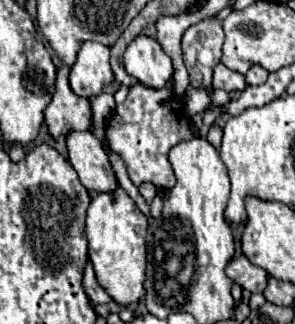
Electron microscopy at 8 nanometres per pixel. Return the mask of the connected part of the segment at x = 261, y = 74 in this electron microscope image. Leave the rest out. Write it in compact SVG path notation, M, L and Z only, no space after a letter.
M254 65L254 67L248 69L248 73L244 77L246 77L248 85L262 85L268 79L268 71L262 69L262 67L258 67L258 65Z

